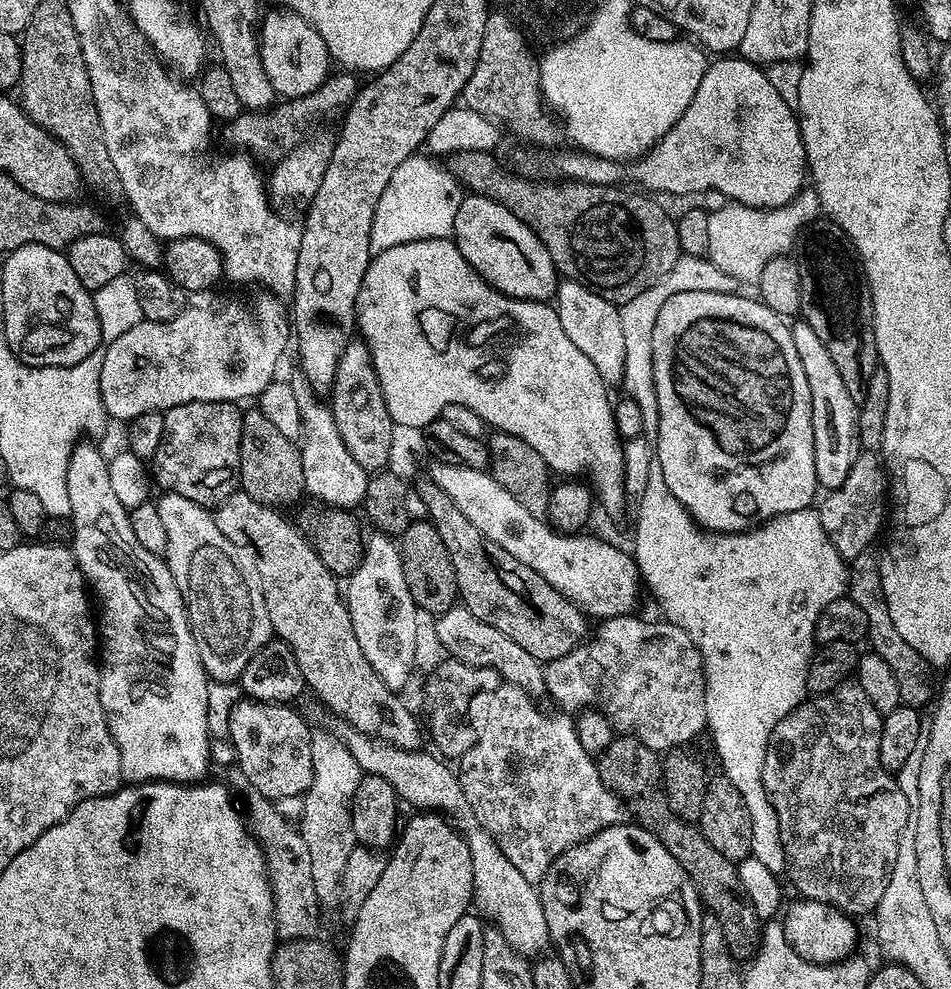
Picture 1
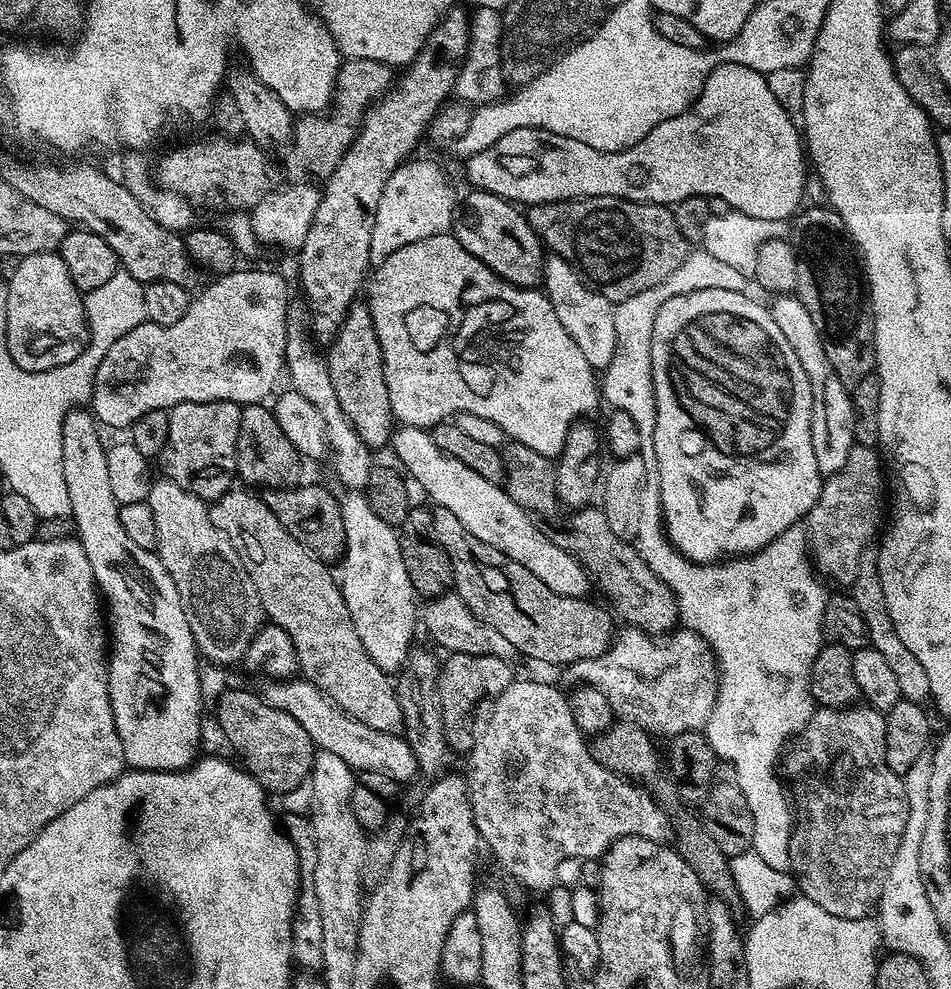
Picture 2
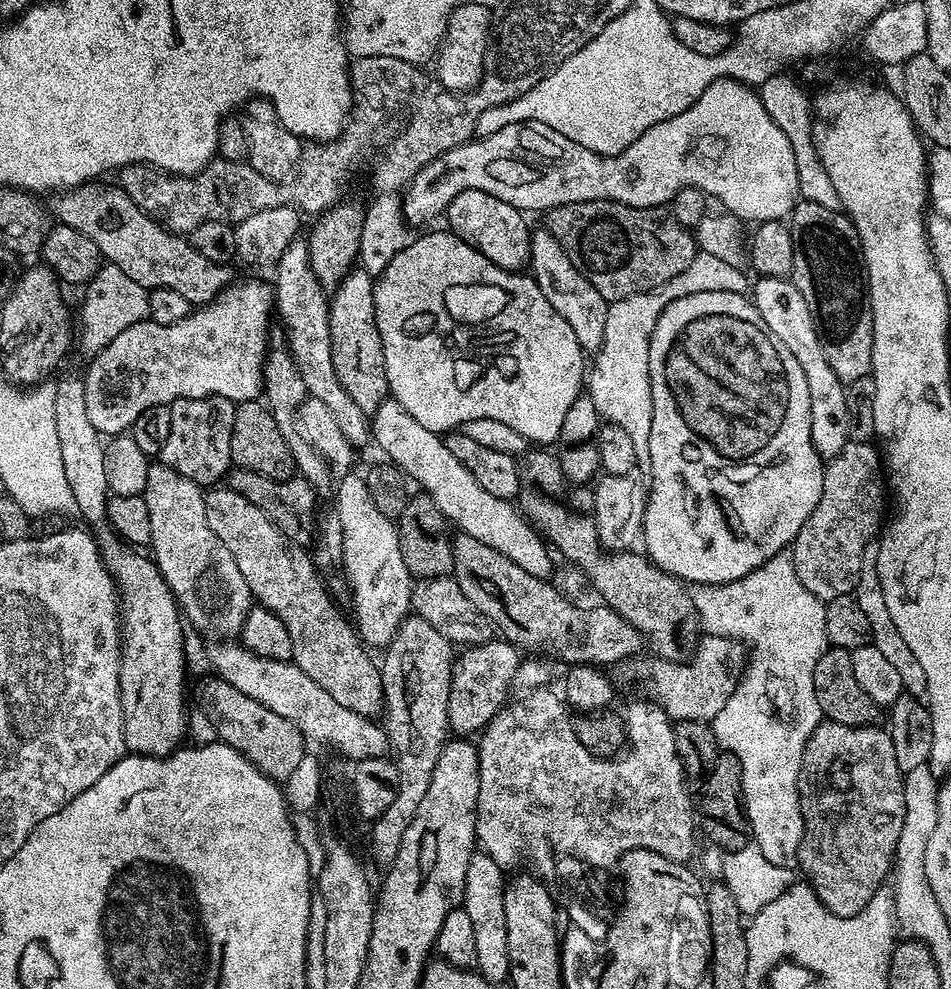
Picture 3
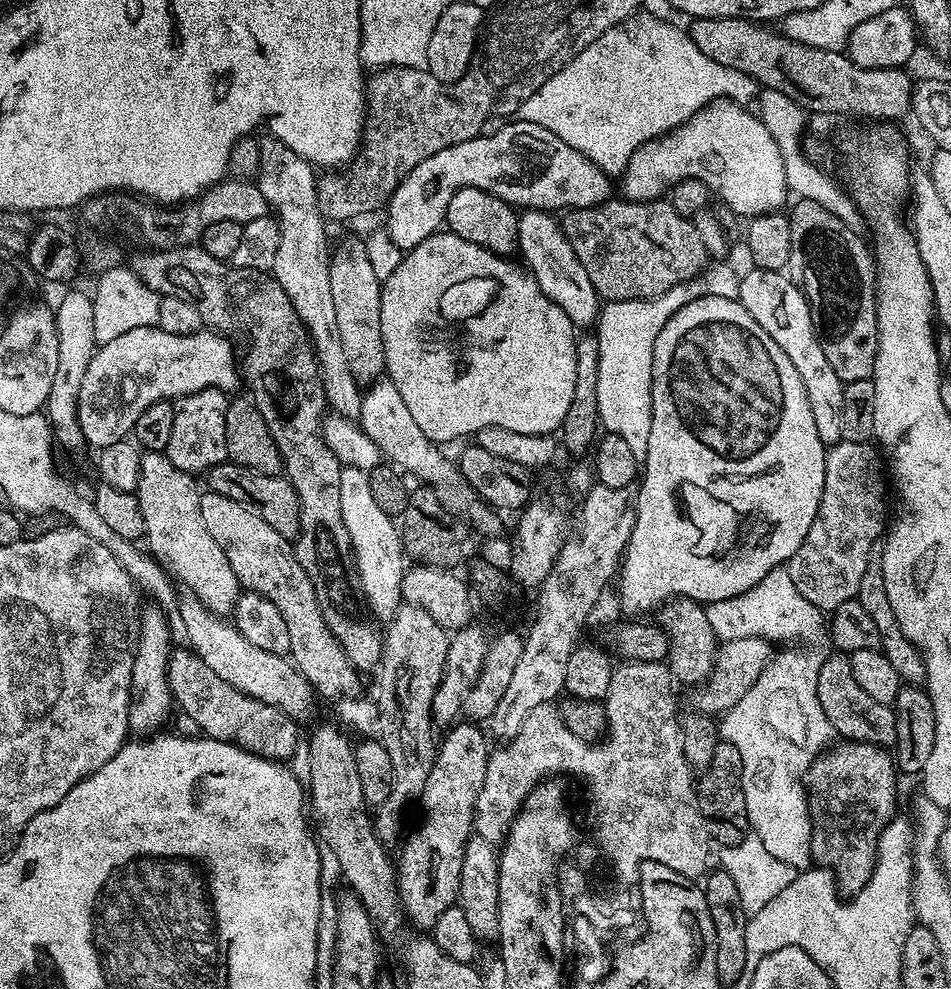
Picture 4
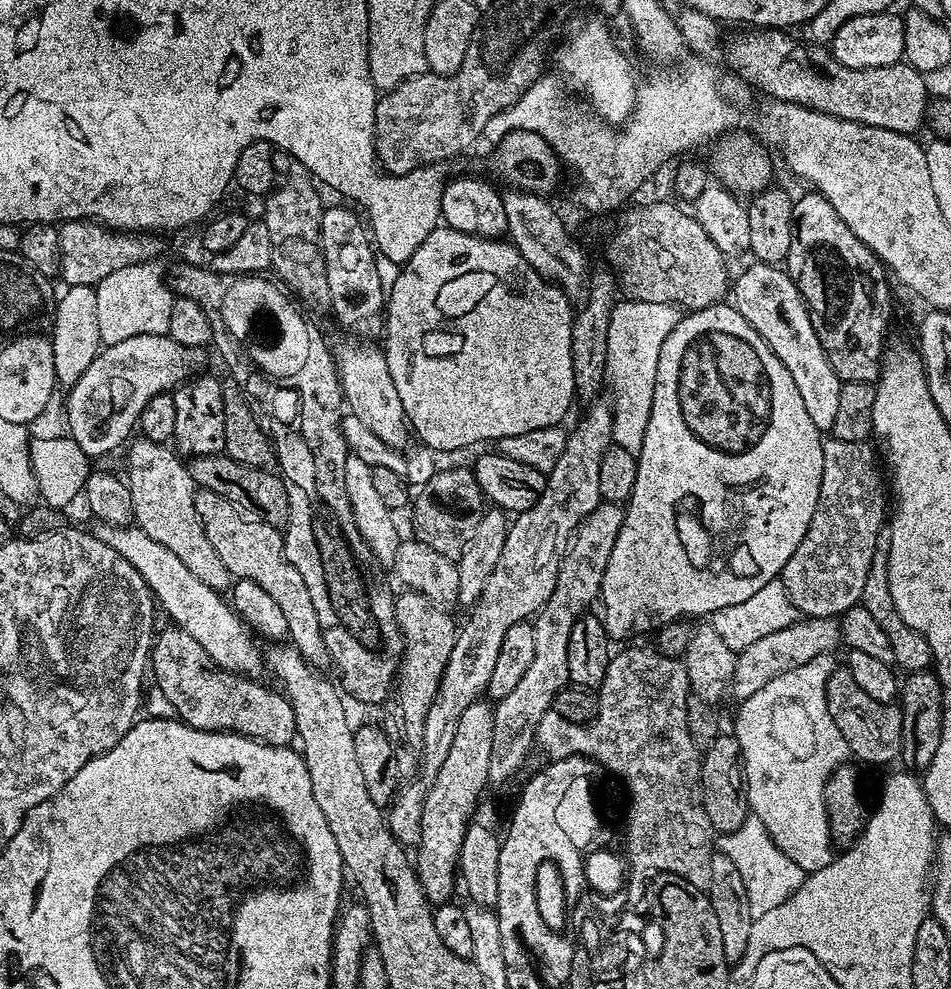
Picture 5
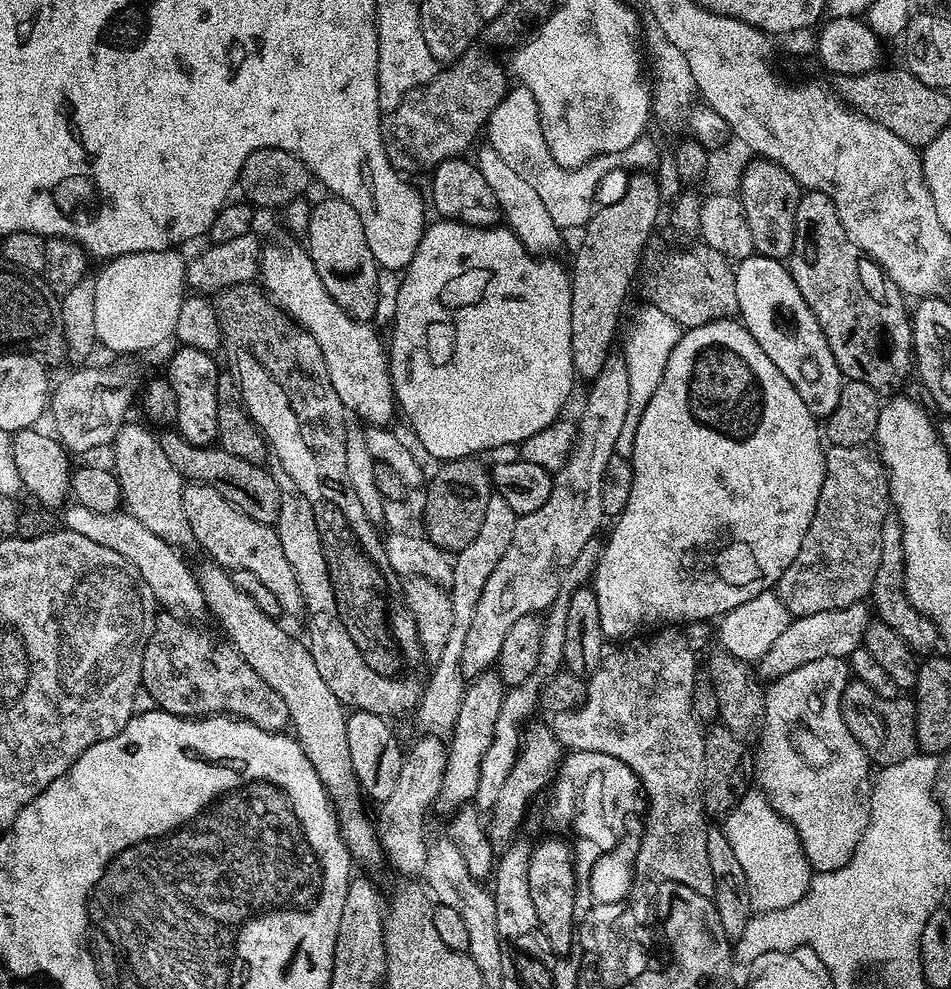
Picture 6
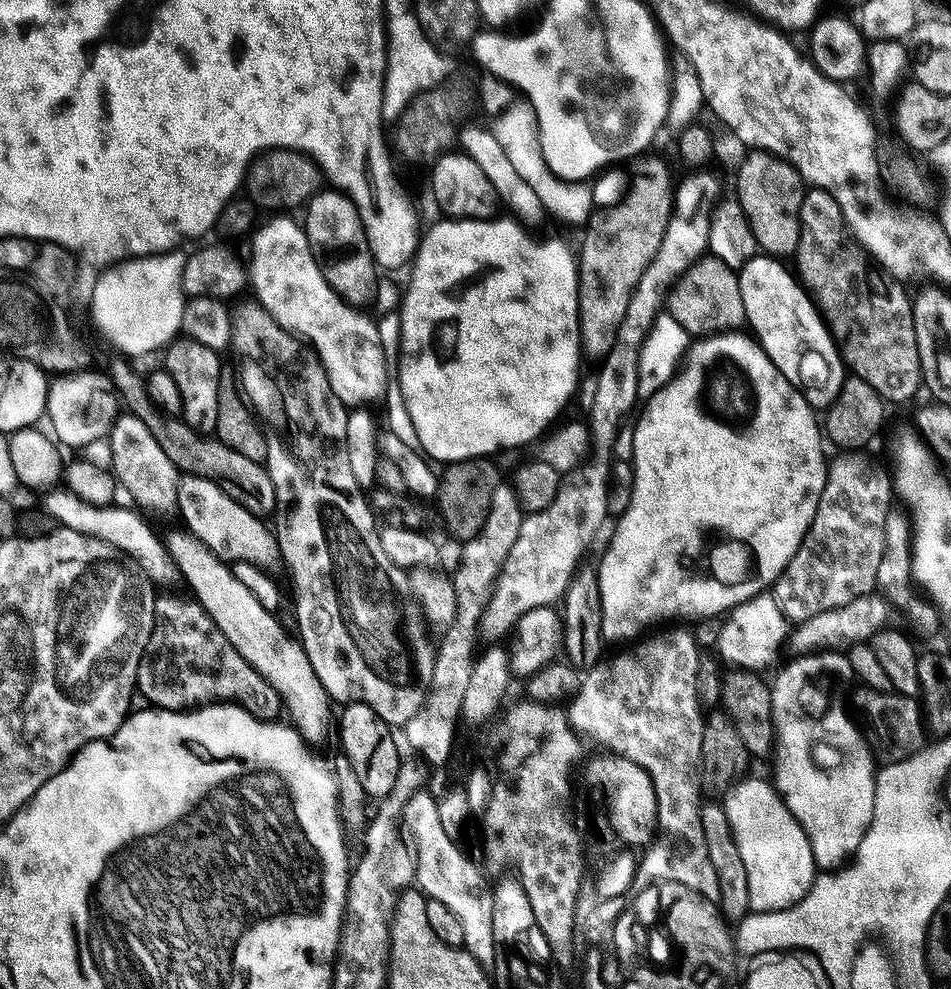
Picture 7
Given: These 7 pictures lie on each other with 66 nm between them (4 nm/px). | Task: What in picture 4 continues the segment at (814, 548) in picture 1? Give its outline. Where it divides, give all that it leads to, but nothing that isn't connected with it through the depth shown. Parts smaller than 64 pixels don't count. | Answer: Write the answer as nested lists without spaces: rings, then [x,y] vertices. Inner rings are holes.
[[[658,296],[648,300],[607,301],[597,317],[596,337],[599,342],[598,364],[598,416],[601,427],[607,432],[622,436],[640,462],[646,458],[649,449],[650,425],[653,421],[653,352],[654,342],[661,333],[662,326],[676,312],[677,305],[671,304],[668,296]],[[784,566],[770,570],[770,574],[766,574],[766,578],[762,578],[762,582],[758,582],[750,590],[729,600],[719,600],[707,605],[706,611],[710,626],[720,638],[761,636],[769,642],[809,640],[816,644],[826,636],[825,613],[806,602],[802,594],[798,594],[798,586],[794,586],[787,567]],[[777,651],[764,668],[764,673],[738,698],[734,707],[719,717],[718,727],[723,743],[732,744],[742,754],[742,794],[746,794],[746,814],[749,829],[778,858],[778,862],[786,862],[786,866],[797,870],[813,867],[812,858],[812,817],[808,814],[808,794],[805,777],[811,767],[818,748],[812,736],[804,736],[804,732],[821,732],[824,736],[833,735],[826,714],[822,714],[822,706],[816,697],[816,683],[820,664],[826,658],[825,653],[812,652],[780,652]]]

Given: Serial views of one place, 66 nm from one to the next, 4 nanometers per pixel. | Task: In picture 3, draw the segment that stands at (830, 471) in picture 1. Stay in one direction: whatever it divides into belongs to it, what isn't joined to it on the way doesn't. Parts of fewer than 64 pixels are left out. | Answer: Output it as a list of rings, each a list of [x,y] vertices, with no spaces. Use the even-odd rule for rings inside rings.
[[[765,276],[755,281],[750,292],[758,314],[786,342],[786,350],[798,358],[798,366],[802,366],[802,374],[806,374],[806,386],[810,390],[810,434],[821,460],[832,460],[850,443],[850,414],[846,410],[846,385],[834,374],[830,362],[826,362],[826,354],[822,354],[822,342],[812,317],[806,298],[797,290],[791,279],[778,276]]]

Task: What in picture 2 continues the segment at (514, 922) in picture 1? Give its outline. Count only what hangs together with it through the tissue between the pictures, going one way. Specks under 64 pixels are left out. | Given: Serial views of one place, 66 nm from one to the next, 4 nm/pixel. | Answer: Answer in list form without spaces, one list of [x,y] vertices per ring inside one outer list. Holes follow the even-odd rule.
[[[289,678],[265,683],[262,695],[266,703],[278,710],[286,710],[290,718],[295,718],[302,725],[302,730],[310,734],[313,744],[322,752],[338,754],[342,762],[346,762],[357,773],[377,772],[386,774],[391,780],[403,782],[418,772],[416,753],[410,750],[403,735],[395,732],[373,730],[366,722],[358,722],[358,718],[350,718],[333,704],[331,698],[318,686],[303,678]]]

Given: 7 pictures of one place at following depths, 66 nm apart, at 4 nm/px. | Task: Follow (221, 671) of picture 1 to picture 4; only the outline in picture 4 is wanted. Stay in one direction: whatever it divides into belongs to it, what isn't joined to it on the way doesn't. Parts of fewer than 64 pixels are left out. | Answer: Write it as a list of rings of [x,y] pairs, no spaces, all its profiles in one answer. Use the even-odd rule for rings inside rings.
[[[144,452],[140,460],[141,472],[135,493],[142,506],[143,539],[148,540],[147,551],[167,571],[169,568],[188,587],[185,589],[197,596],[213,614],[231,617],[242,591],[240,580],[234,574],[222,546],[210,538],[210,530],[206,530],[206,522],[202,522],[201,489],[196,489],[192,481],[195,479],[189,473],[178,470],[165,453]]]

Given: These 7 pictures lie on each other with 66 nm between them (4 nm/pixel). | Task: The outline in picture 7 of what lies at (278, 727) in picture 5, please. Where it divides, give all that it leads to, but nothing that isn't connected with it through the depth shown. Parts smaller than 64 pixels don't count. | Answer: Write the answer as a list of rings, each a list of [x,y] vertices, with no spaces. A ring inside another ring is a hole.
[[[157,595],[156,625],[136,675],[139,695],[144,695],[149,705],[171,712],[227,702],[237,704],[259,720],[276,720],[282,712],[278,690],[234,650],[206,610],[195,599],[185,596]]]

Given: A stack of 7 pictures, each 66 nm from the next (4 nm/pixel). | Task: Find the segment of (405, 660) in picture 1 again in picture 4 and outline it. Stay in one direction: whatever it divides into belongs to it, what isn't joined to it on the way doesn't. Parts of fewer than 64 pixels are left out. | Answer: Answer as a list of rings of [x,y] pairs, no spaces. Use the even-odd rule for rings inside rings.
[[[341,467],[338,494],[342,498],[342,522],[346,522],[346,530],[352,543],[352,554],[356,561],[359,591],[362,596],[364,591],[363,599],[366,601],[367,611],[377,621],[387,622],[400,609],[402,580],[406,571],[404,543],[400,541],[397,521],[388,516],[386,510],[380,509],[374,499],[374,493],[370,490],[368,473],[362,470]]]

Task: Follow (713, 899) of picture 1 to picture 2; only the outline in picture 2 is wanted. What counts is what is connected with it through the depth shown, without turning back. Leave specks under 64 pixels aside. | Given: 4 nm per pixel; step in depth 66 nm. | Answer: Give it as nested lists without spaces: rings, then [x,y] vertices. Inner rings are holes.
[[[616,720],[606,731],[589,739],[587,743],[588,753],[603,768],[652,789],[652,794],[659,808],[665,812],[670,820],[676,852],[698,874],[700,884],[703,885],[705,891],[717,899],[731,904],[737,903],[739,896],[737,887],[734,885],[729,857],[718,849],[718,844],[714,838],[711,838],[709,832],[705,830],[701,817],[690,814],[684,808],[674,784],[676,782],[668,776],[665,776],[666,778],[660,777],[662,760],[661,757],[659,760],[658,752],[651,740],[653,740],[651,735],[640,725],[628,720]]]

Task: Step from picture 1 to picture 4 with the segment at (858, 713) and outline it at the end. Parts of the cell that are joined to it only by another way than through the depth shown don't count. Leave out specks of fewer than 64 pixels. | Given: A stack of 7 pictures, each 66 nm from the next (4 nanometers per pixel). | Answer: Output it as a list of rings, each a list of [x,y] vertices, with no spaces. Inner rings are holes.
[[[836,742],[829,752],[821,751],[813,759],[806,777],[808,814],[812,817],[812,858],[821,868],[829,868],[836,878],[836,887],[845,897],[857,896],[870,882],[876,865],[876,847],[882,830],[897,815],[896,776],[893,757],[876,744]]]

